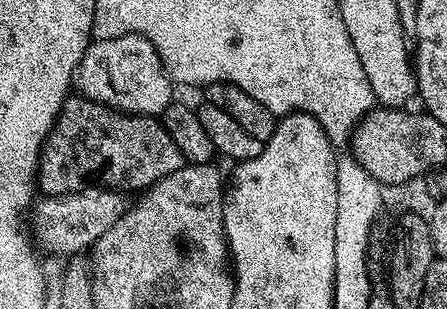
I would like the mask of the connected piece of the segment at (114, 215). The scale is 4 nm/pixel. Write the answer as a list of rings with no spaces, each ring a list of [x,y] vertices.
[[[87,187],[59,197],[43,196],[35,200],[28,213],[28,225],[39,250],[47,249],[61,259],[83,254],[116,223],[128,208],[127,194],[105,187]]]

